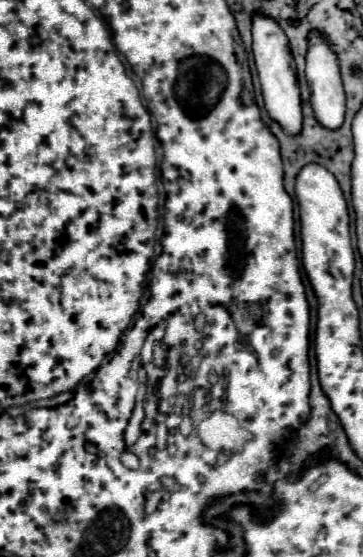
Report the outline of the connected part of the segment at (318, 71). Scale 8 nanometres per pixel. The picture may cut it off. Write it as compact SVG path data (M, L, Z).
M319 32L309 34L309 52L307 52L307 82L311 88L311 106L315 112L315 118L323 128L339 128L345 120L345 92L341 84L339 74L339 62L335 52L329 48L325 38Z

